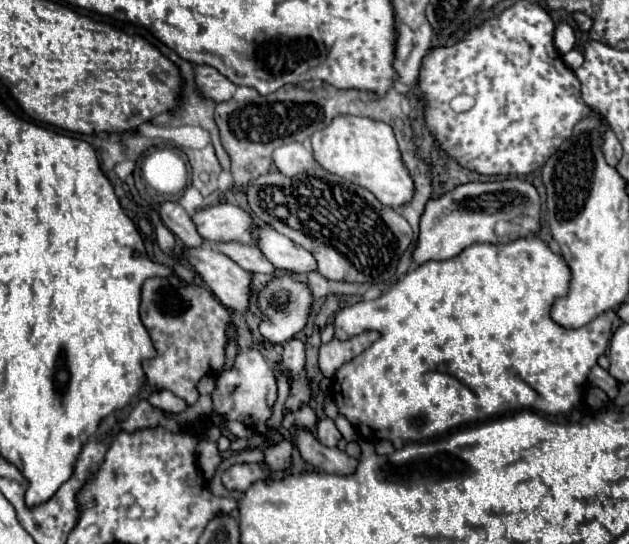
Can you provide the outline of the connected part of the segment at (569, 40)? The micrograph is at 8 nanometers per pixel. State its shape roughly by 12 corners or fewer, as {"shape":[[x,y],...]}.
{"shape":[[566,20],[556,26],[554,36],[560,54],[574,48],[572,26]]}

